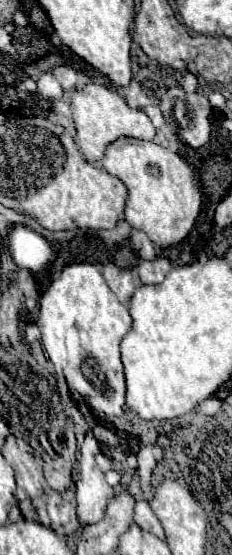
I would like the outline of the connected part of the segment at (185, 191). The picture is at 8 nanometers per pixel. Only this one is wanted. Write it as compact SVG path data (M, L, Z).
M130 82L126 89L125 100L133 109L147 114L156 128L153 142L137 140L137 138L119 138L107 146L103 168L123 180L129 190L127 206L125 206L125 220L143 230L157 246L167 248L179 244L193 228L199 210L201 210L201 192L195 188L195 172L189 163L177 152L179 139L175 130L167 124L161 108L150 109L153 100L143 89L141 83Z

